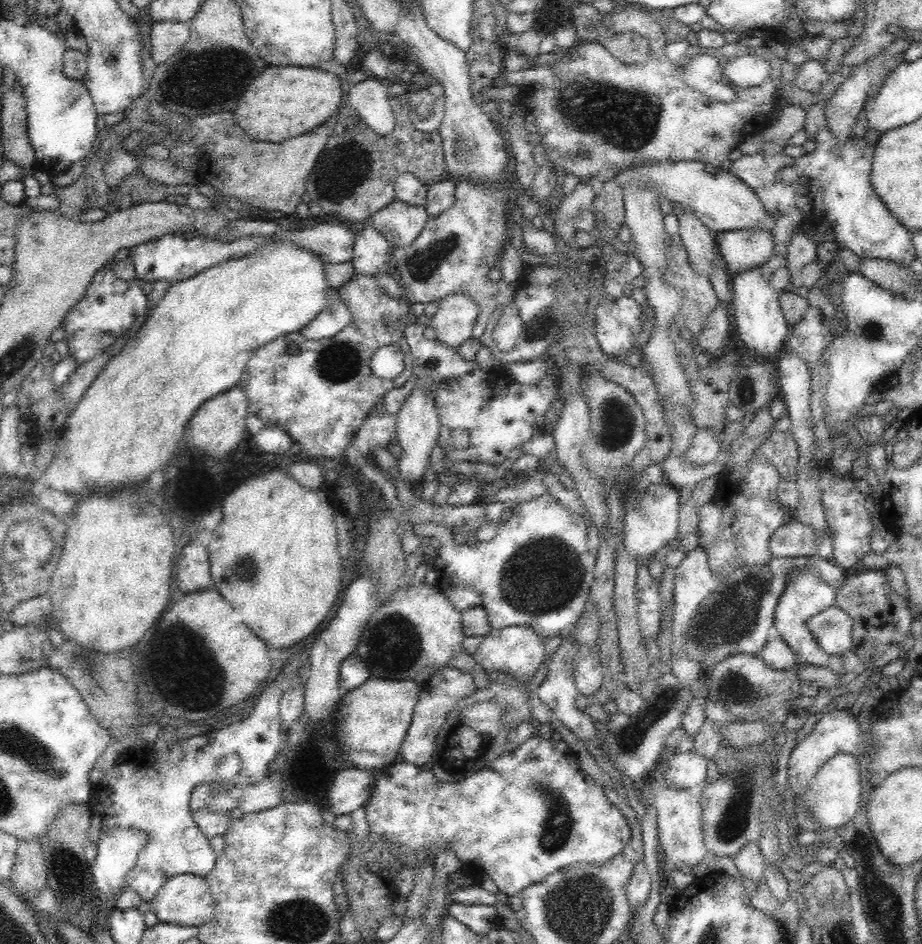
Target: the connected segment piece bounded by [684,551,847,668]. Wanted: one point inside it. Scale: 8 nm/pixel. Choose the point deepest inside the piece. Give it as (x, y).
(735, 618)

